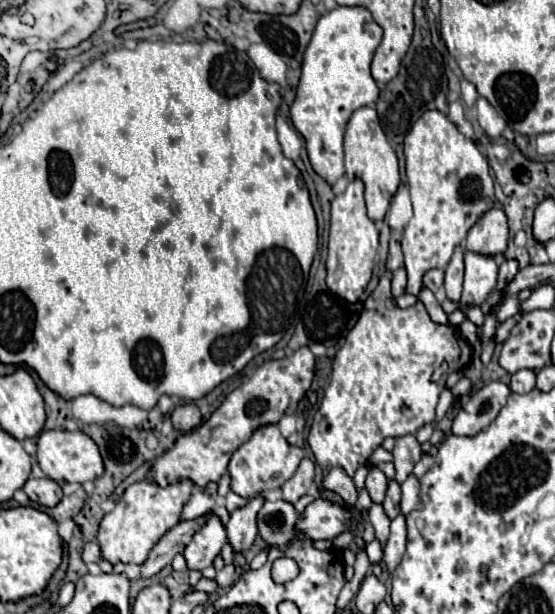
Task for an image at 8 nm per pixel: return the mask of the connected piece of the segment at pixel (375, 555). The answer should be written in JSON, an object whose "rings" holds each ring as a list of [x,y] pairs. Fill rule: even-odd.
{"rings":[[[377,538],[365,547],[371,564],[379,563],[382,557],[382,546]]]}

